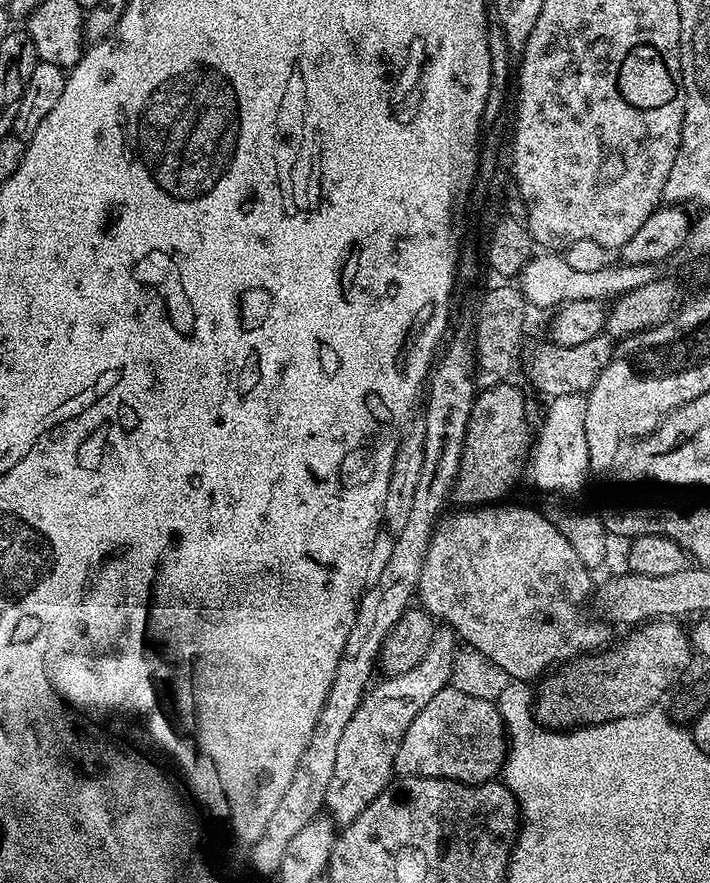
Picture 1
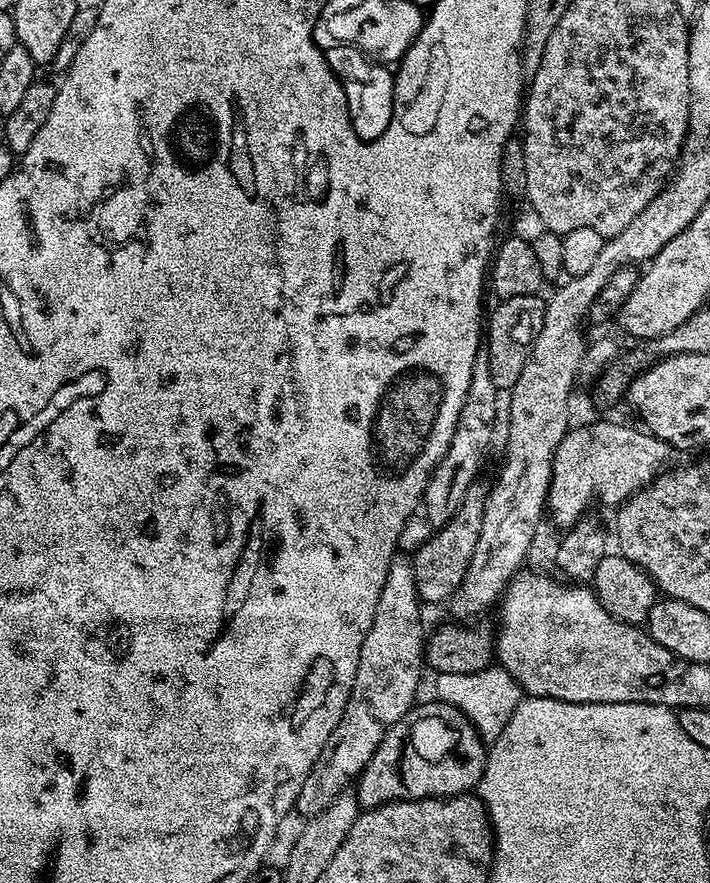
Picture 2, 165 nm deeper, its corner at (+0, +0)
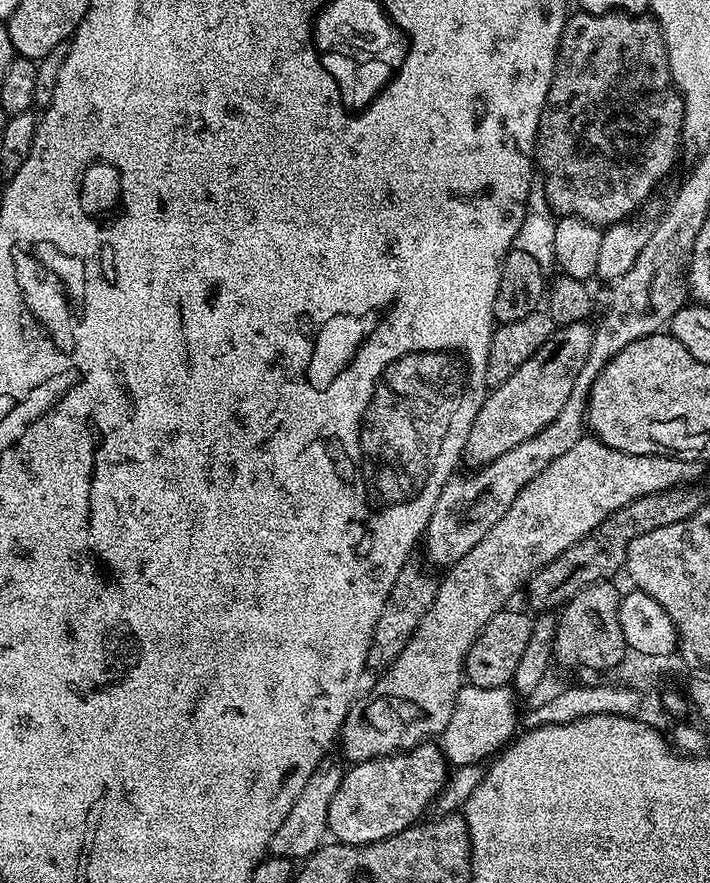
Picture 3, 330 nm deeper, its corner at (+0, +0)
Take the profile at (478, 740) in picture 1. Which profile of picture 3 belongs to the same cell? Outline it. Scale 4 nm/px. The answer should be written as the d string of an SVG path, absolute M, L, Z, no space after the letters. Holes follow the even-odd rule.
M425 742L412 748L409 752L394 752L390 756L379 756L361 764L352 764L340 779L338 790L334 790L334 798L330 801L328 815L328 831L333 841L341 844L373 844L387 836L406 830L417 823L425 815L424 811L435 805L437 796L448 783L450 763L436 742Z

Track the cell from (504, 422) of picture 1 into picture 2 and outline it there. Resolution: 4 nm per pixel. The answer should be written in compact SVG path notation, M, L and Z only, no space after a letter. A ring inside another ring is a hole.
M477 482L469 486L462 498L462 506L454 510L454 518L450 518L450 522L446 522L444 527L435 529L431 533L433 536L417 550L416 557L414 555L411 557L416 595L425 605L440 603L443 605L449 601L466 575L474 546L477 545L481 533L483 506L489 491L482 484Z

